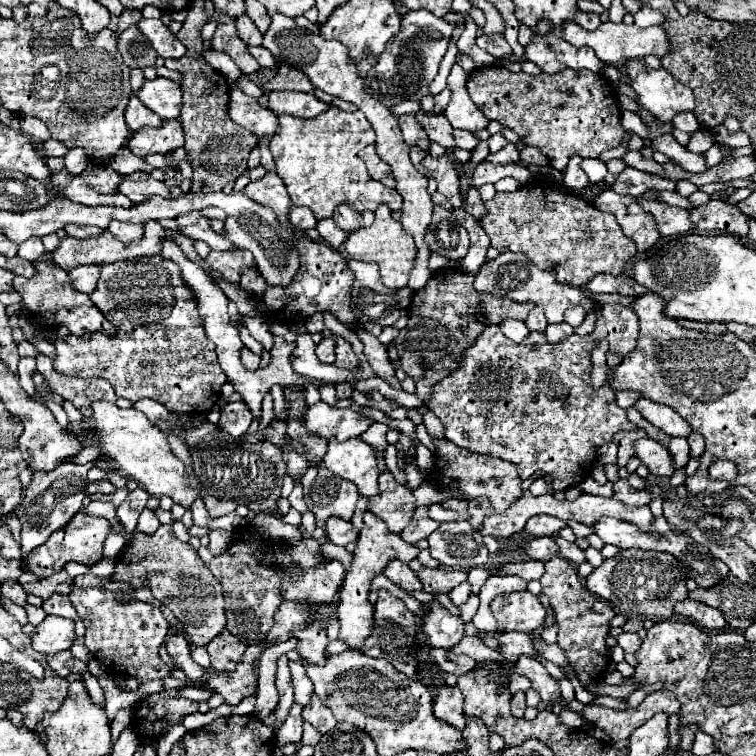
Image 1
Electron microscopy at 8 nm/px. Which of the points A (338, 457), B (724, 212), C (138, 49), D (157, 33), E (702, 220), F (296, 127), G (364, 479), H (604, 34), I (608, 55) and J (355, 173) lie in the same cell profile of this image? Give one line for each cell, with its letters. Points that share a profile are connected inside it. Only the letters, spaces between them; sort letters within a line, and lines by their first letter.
A G
B E
C
D
F J
H I

